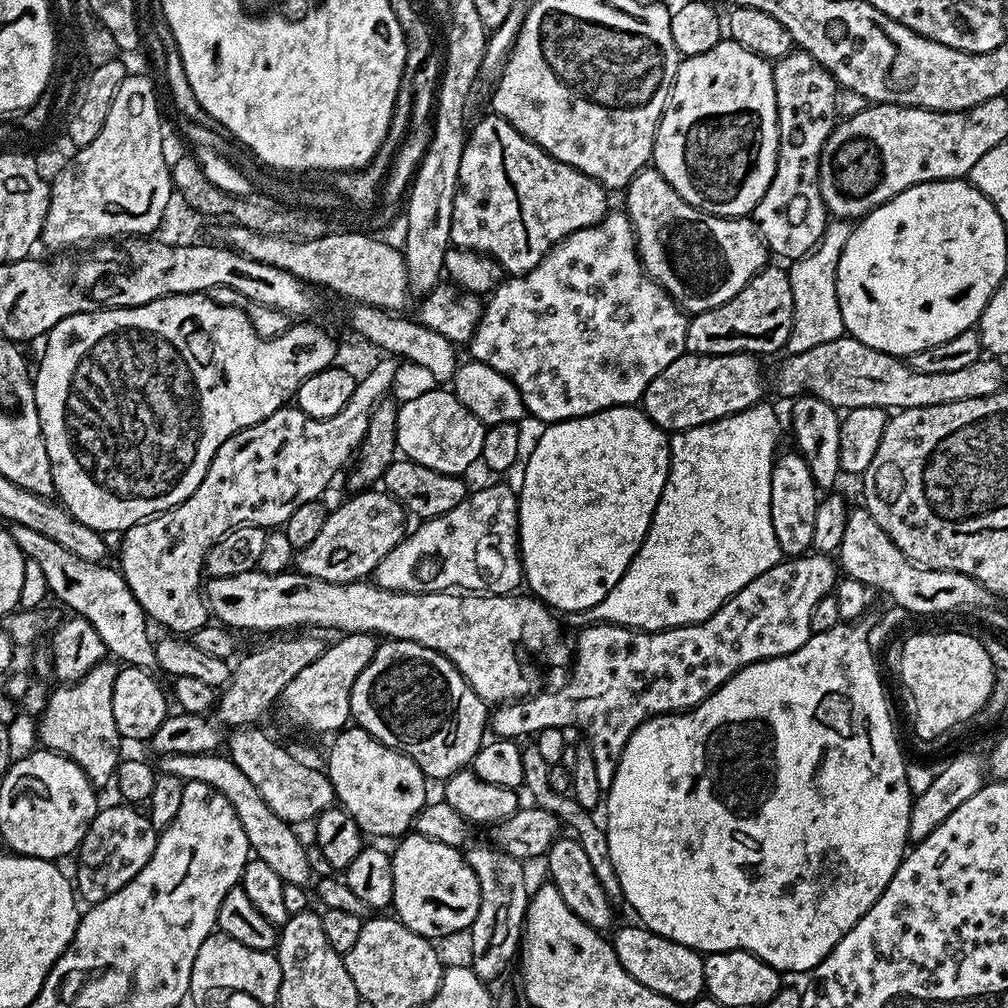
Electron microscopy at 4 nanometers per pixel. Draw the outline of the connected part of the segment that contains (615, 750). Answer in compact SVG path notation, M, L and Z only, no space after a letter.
M805 554L781 559L779 564L766 570L766 574L758 574L701 624L642 632L639 628L623 628L617 624L589 623L589 628L582 629L576 636L574 659L571 661L572 677L565 682L564 688L557 692L544 692L541 696L532 694L497 707L490 716L491 731L500 738L521 738L527 732L535 734L547 728L571 730L576 727L582 735L588 736L584 738L594 758L598 786L607 790L612 785L620 755L630 734L638 730L642 721L649 720L651 716L693 708L714 694L718 686L725 684L731 676L738 674L740 668L759 660L785 656L801 648L813 633L808 623L814 606L818 606L818 602L822 602L822 598L829 595L837 583L838 568L831 555Z

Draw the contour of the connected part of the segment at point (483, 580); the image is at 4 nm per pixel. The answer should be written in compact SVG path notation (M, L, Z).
M492 484L489 488L480 488L471 493L468 499L464 500L458 506L454 506L454 510L450 510L450 514L442 514L433 520L426 520L417 523L416 529L409 531L400 544L390 550L390 554L386 554L386 558L382 558L382 562L378 562L374 573L374 582L379 588L386 590L394 590L395 592L446 592L449 590L463 590L468 594L487 594L489 596L507 596L515 593L519 584L522 584L522 561L520 559L520 523L518 522L518 514L520 513L520 502L518 492L515 487L512 488L508 484Z

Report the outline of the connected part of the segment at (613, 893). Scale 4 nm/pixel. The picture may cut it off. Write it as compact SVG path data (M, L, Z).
M530 742L521 749L522 752L522 772L523 772L523 787L527 789L532 796L533 805L547 813L554 814L558 817L561 823L565 826L571 826L570 829L576 839L582 846L582 850L586 850L586 854L590 857L590 866L594 866L594 874L598 874L598 882L602 886L602 890L606 894L606 898L616 902L621 899L620 883L618 882L618 874L614 870L614 862L610 858L610 842L608 841L608 833L603 827L600 828L594 820L595 816L589 809L581 806L577 800L573 799L570 794L556 793L552 790L549 780L549 770L551 765L548 764L534 742Z

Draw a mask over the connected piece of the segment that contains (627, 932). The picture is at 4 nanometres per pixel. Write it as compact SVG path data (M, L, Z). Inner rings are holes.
M633 924L620 929L617 927L610 936L612 949L622 970L626 970L634 982L646 986L646 990L654 990L676 1000L681 1006L691 1005L704 992L704 956L694 948L687 948L649 928Z

